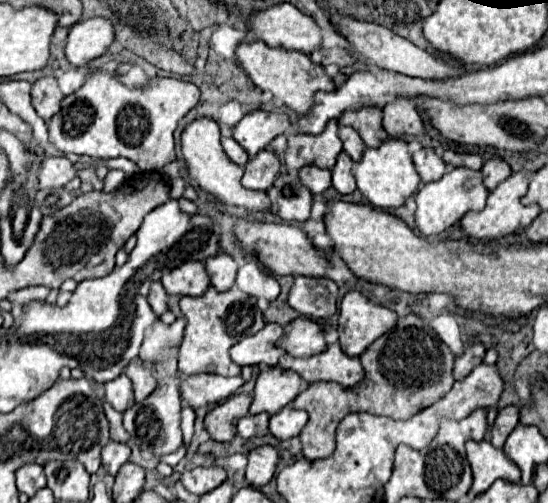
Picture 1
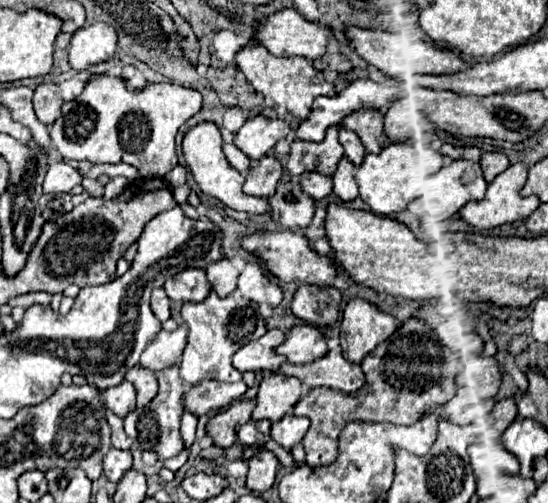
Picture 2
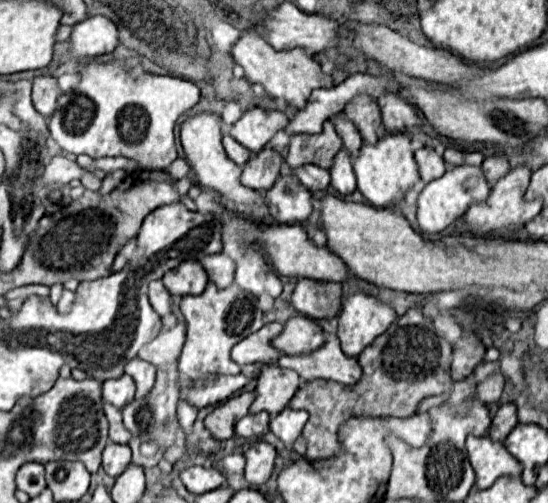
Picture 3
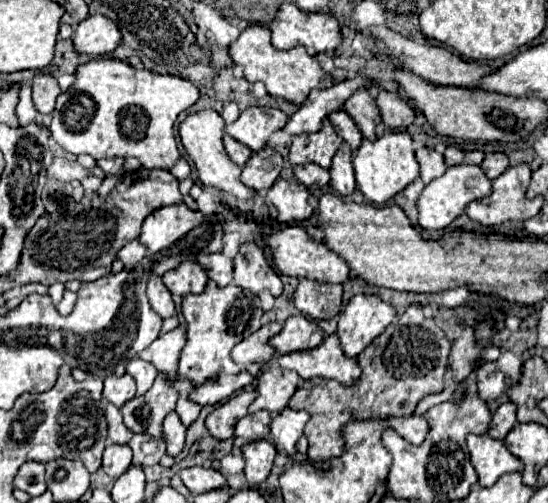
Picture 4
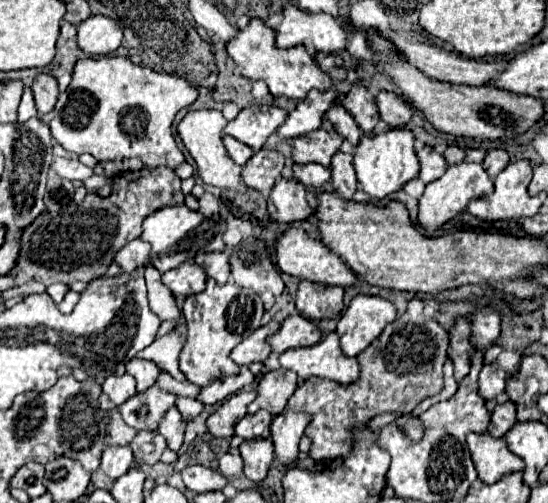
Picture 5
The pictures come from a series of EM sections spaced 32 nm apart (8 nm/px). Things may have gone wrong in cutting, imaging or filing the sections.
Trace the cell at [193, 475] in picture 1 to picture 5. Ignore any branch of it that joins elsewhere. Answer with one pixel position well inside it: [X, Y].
[198, 479]

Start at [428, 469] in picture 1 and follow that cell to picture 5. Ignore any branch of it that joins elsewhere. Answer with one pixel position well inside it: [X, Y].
[440, 468]

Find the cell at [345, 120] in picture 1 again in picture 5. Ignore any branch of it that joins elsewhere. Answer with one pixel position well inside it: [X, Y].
[359, 103]

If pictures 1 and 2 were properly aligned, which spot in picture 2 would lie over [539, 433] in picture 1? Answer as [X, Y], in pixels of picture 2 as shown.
[537, 426]

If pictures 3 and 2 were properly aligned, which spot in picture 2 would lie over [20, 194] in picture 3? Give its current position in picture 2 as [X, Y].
[22, 201]

